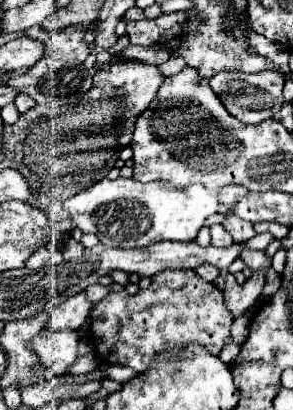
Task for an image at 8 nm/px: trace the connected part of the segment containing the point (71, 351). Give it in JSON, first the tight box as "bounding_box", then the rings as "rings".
{"bounding_box":[34,328,78,376],"rings":[[[44,328],[34,340],[34,350],[40,362],[56,376],[68,376],[72,364],[78,360],[78,332],[50,332]]]}

